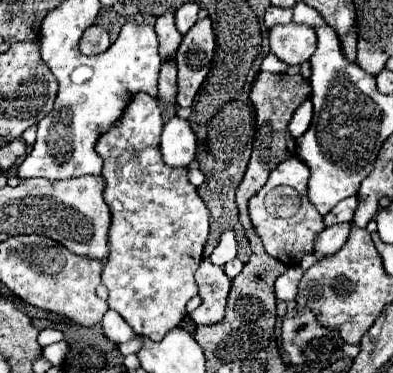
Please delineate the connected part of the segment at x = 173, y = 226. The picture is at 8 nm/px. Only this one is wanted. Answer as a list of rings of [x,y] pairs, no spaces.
[[[137,93],[131,103],[125,107],[119,123],[115,123],[111,129],[107,129],[105,133],[101,133],[101,137],[97,139],[97,145],[95,145],[95,151],[97,155],[103,159],[103,179],[105,179],[105,191],[103,191],[103,197],[105,197],[105,203],[109,205],[111,209],[111,217],[113,217],[113,223],[111,223],[111,229],[109,229],[109,259],[105,263],[105,269],[103,269],[103,275],[101,275],[101,283],[109,289],[109,307],[115,309],[131,327],[137,335],[145,335],[153,341],[159,341],[163,339],[163,335],[167,331],[171,331],[173,327],[177,327],[181,323],[181,319],[187,315],[185,311],[185,305],[191,297],[197,295],[197,285],[195,285],[195,279],[193,279],[193,273],[197,271],[199,263],[201,263],[201,255],[203,255],[203,245],[207,241],[207,235],[209,235],[209,211],[203,203],[203,199],[199,199],[199,193],[197,193],[197,187],[193,183],[189,183],[187,179],[187,169],[177,169],[177,167],[167,167],[165,161],[161,159],[161,151],[159,151],[159,135],[161,135],[161,129],[163,129],[163,117],[161,117],[161,107],[159,103],[147,95],[147,93]]]

